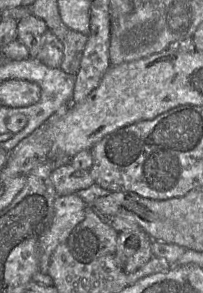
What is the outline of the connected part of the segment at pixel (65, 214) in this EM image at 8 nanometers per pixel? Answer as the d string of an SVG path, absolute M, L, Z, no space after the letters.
M93 184L87 189L78 191L78 193L57 196L54 202L53 222L43 241L39 273L47 273L53 251L59 244L67 242L71 232L85 219L87 205L108 194L110 191Z

